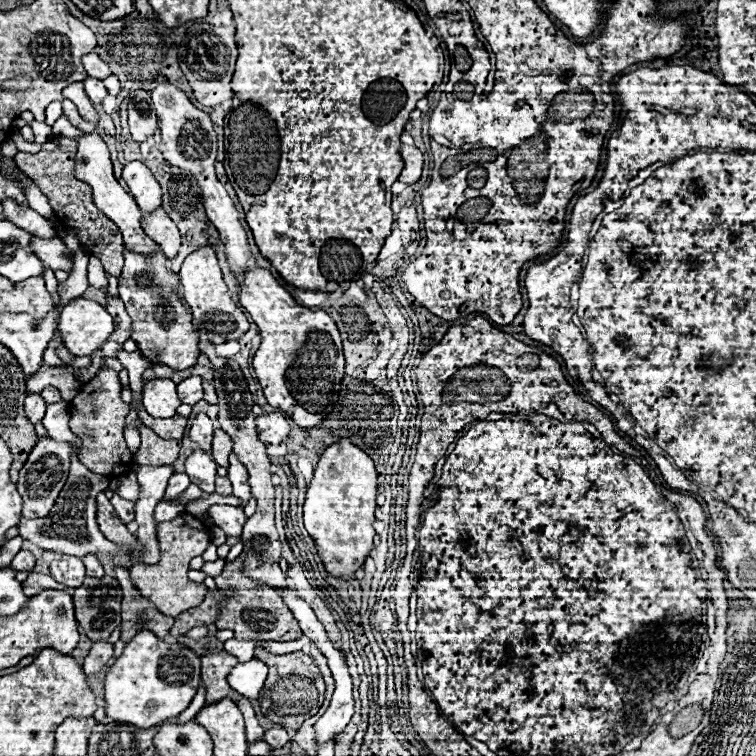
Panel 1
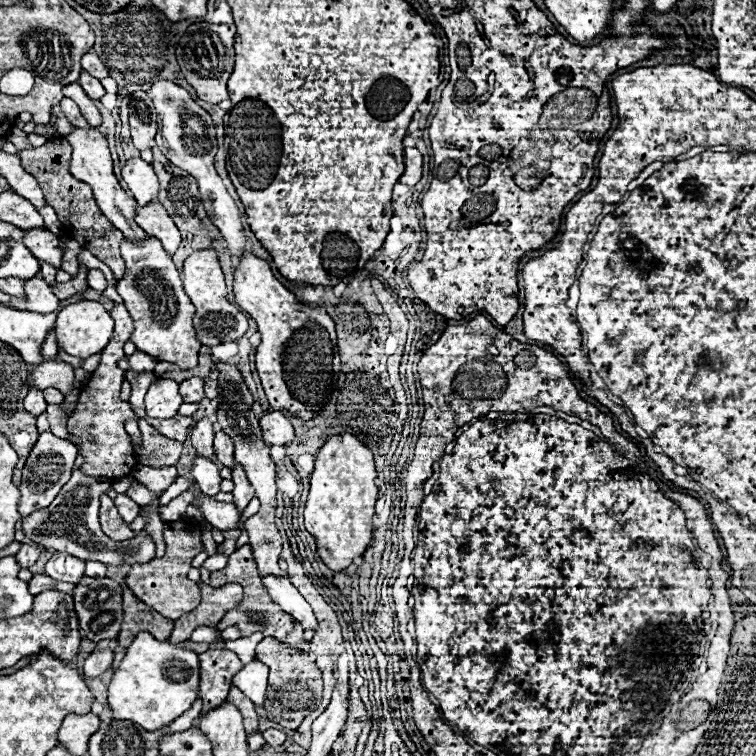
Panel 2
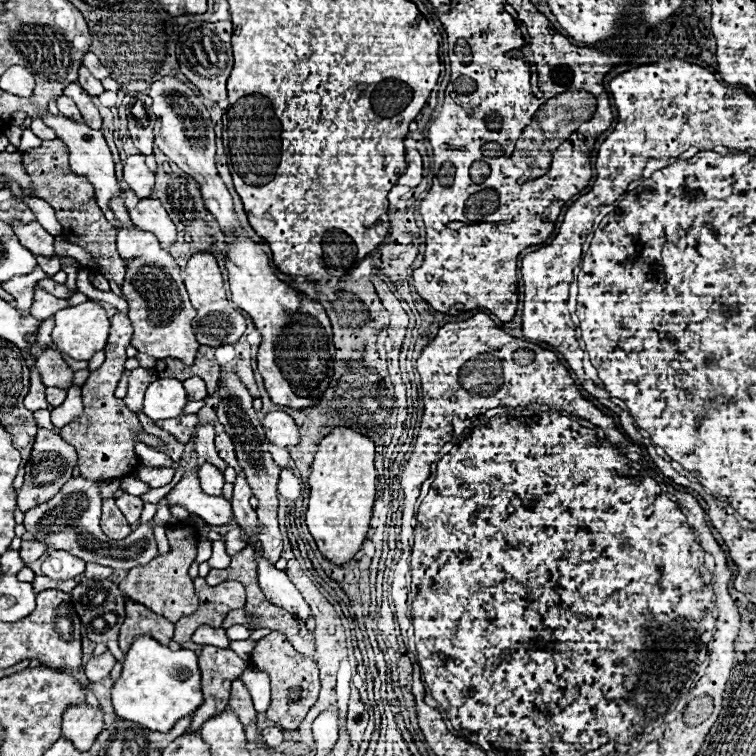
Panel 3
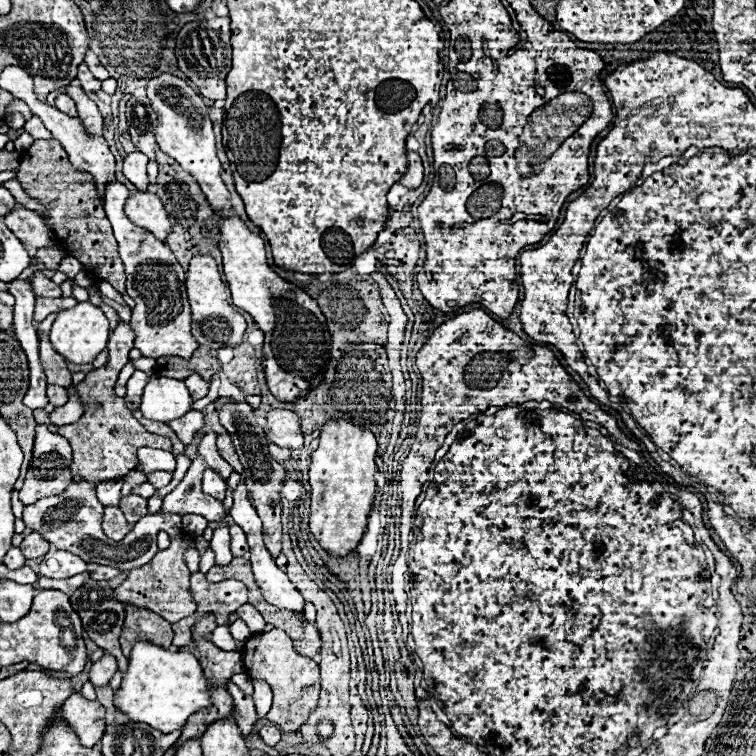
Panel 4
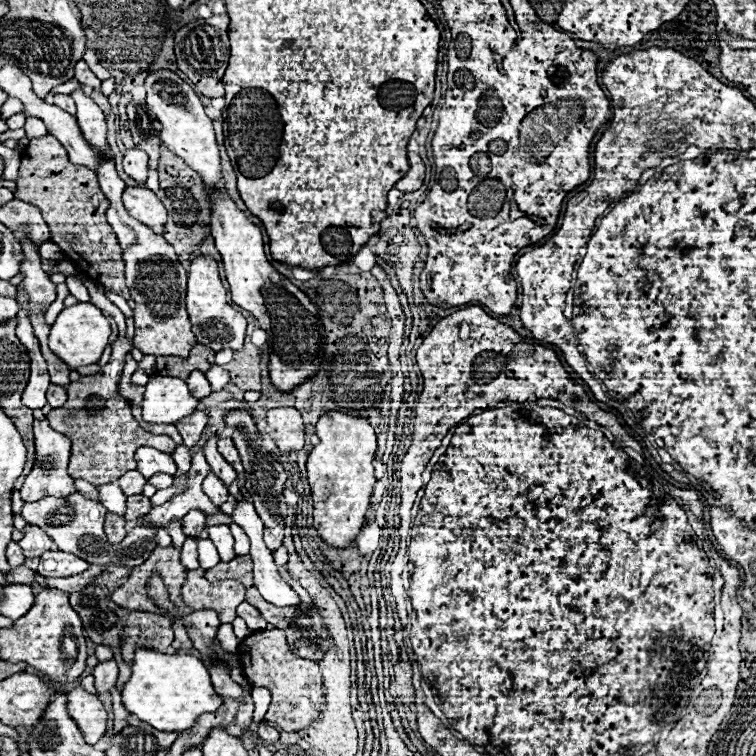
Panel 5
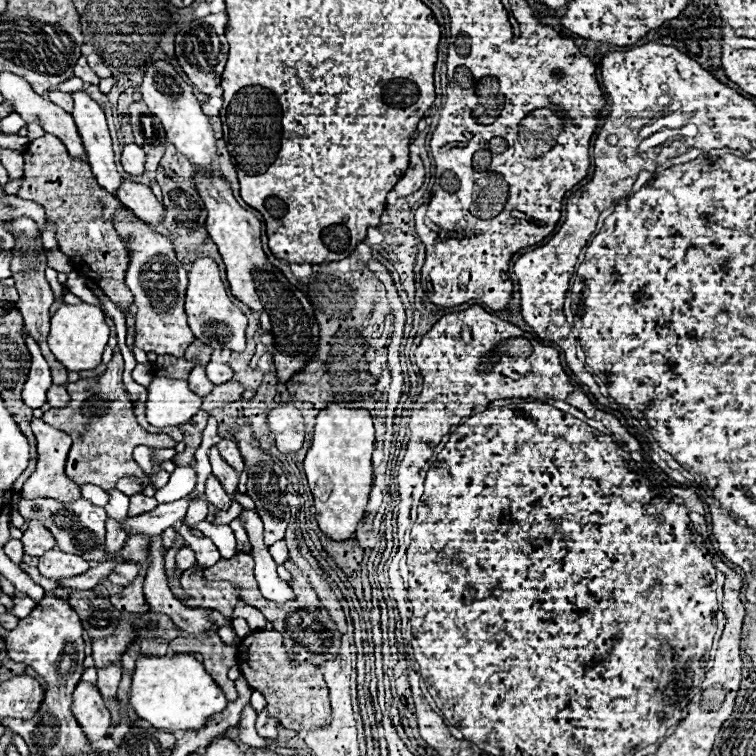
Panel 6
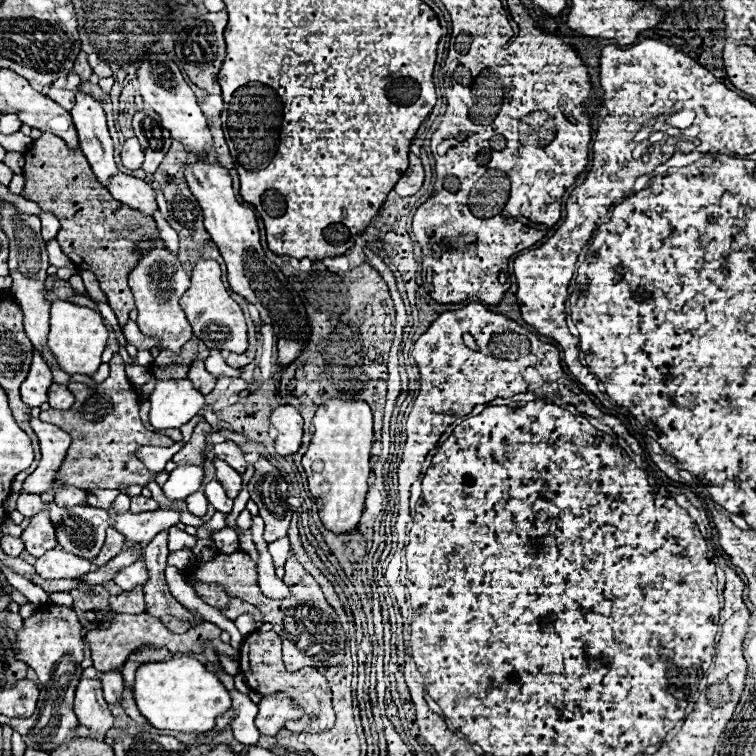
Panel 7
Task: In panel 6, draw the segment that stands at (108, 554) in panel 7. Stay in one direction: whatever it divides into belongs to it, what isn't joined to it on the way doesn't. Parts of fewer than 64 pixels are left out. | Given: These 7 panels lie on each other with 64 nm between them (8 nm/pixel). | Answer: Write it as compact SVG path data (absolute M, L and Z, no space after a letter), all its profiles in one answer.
M108 518L108 522L106 522L106 554L116 554L124 546L128 534L120 528L122 526L118 520Z

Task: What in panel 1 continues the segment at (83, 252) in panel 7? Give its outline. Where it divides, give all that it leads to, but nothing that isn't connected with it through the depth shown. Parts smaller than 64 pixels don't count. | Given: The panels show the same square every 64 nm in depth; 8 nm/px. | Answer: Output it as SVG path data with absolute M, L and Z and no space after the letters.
M54 136L52 140L42 144L42 150L38 154L18 152L14 160L18 168L24 174L28 174L40 186L40 190L48 196L54 214L66 226L76 228L78 240L84 246L82 250L100 258L104 270L118 278L122 272L122 266L124 266L122 234L120 234L120 230L116 230L116 226L104 214L100 214L100 210L96 210L94 200L92 200L92 188L74 178L74 174L72 174L74 154L76 154L76 142L74 140L64 138L64 136Z

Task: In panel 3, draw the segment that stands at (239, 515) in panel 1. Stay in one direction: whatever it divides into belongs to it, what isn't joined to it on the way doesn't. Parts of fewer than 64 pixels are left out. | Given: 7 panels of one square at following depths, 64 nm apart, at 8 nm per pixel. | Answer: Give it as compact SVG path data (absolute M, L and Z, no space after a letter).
M198 467L186 472L184 478L178 482L176 488L170 490L166 496L168 506L182 506L190 514L200 516L206 524L222 526L232 520L232 506L222 496L208 496L204 494L198 482Z

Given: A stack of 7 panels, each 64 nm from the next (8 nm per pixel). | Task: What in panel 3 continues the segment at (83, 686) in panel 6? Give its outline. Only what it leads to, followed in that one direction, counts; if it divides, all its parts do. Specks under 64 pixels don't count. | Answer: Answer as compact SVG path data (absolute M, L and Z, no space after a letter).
M70 704L66 710L64 710L64 716L62 716L62 734L64 738L72 740L74 746L78 750L90 750L92 742L96 742L96 736L104 730L104 712L96 706L90 706L90 704Z

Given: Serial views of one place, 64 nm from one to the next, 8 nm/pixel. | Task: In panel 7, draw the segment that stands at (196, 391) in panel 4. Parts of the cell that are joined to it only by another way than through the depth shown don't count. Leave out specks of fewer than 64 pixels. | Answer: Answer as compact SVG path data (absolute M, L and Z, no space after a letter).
M194 360L194 362L190 364L188 378L190 378L192 384L196 386L196 390L200 390L202 394L212 392L214 384L216 384L216 378L214 378L206 368L204 368L204 362L202 362L202 360Z

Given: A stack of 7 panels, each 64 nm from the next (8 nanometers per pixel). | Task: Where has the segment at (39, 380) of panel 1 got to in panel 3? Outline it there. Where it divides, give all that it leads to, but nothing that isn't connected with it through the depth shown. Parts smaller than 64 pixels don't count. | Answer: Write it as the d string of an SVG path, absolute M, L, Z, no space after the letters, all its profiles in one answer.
M54 348L40 350L36 358L36 368L42 374L44 386L56 386L56 388L70 388L72 386L72 370L62 360L62 354Z

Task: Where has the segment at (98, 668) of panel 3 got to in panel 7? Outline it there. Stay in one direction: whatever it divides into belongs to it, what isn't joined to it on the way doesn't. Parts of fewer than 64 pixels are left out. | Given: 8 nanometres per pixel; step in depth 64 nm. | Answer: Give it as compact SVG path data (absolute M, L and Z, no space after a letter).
M106 672L106 674L98 674L102 680L102 688L104 688L104 698L108 704L120 704L122 692L124 692L124 680L120 672Z

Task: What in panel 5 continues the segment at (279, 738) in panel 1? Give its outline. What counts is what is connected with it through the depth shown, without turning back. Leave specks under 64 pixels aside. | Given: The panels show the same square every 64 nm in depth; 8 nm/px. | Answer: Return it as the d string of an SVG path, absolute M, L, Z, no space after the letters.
M266 720L258 722L258 730L256 730L256 734L258 734L262 740L266 740L268 744L274 744L274 742L278 740L278 730L276 730L274 726L270 726Z

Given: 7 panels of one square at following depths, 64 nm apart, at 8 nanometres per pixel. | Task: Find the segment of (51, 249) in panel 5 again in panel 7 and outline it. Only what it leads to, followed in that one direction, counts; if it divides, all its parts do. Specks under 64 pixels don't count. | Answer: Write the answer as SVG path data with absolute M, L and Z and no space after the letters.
M42 212L40 220L42 220L42 236L44 236L44 240L52 240L58 234L58 218L54 214L50 214L50 212Z

